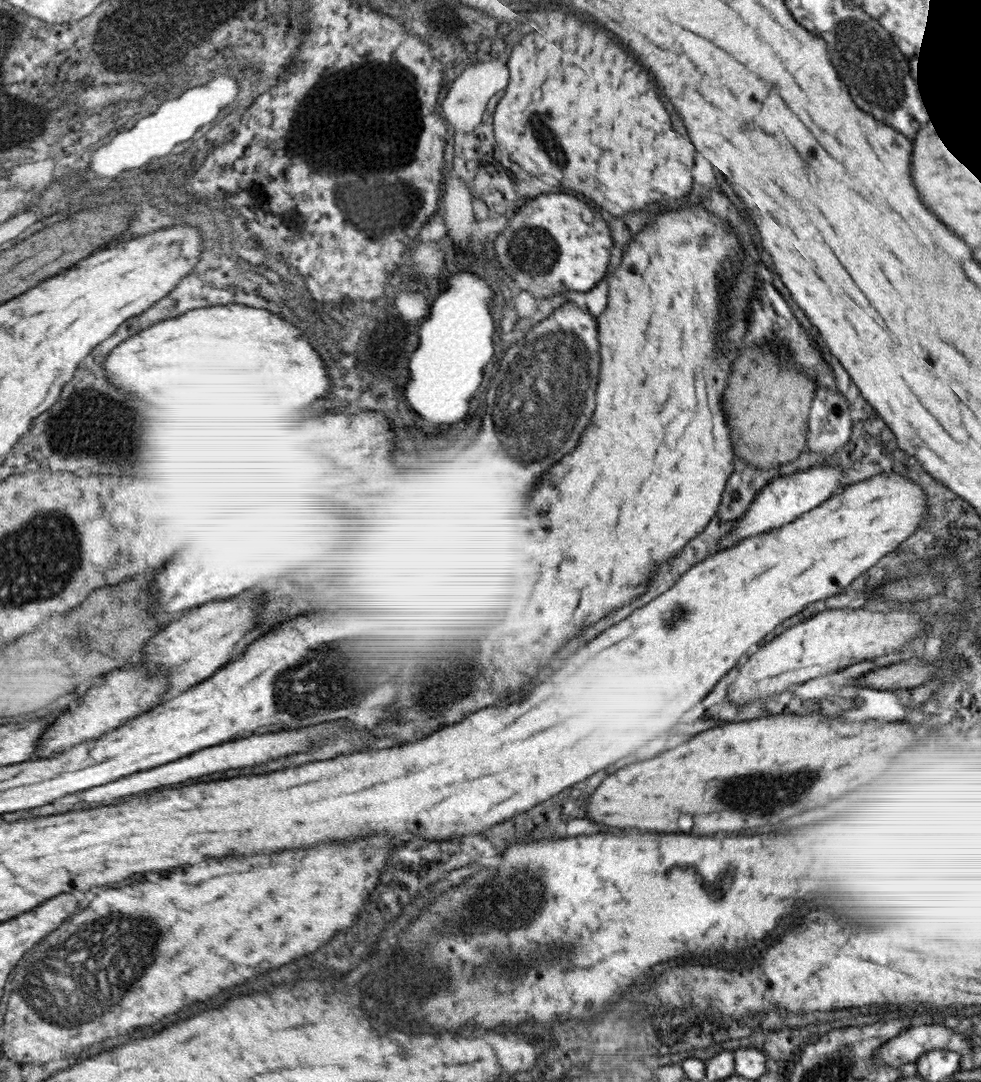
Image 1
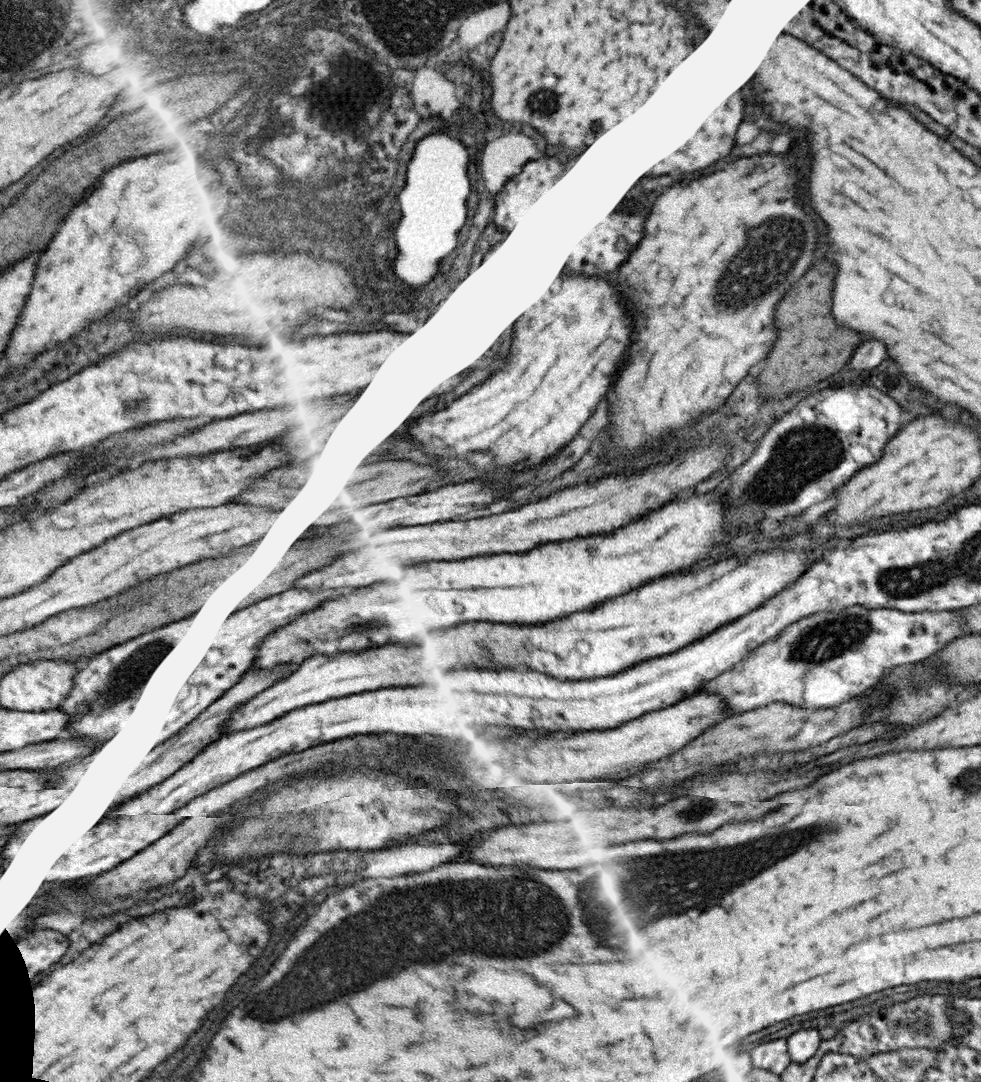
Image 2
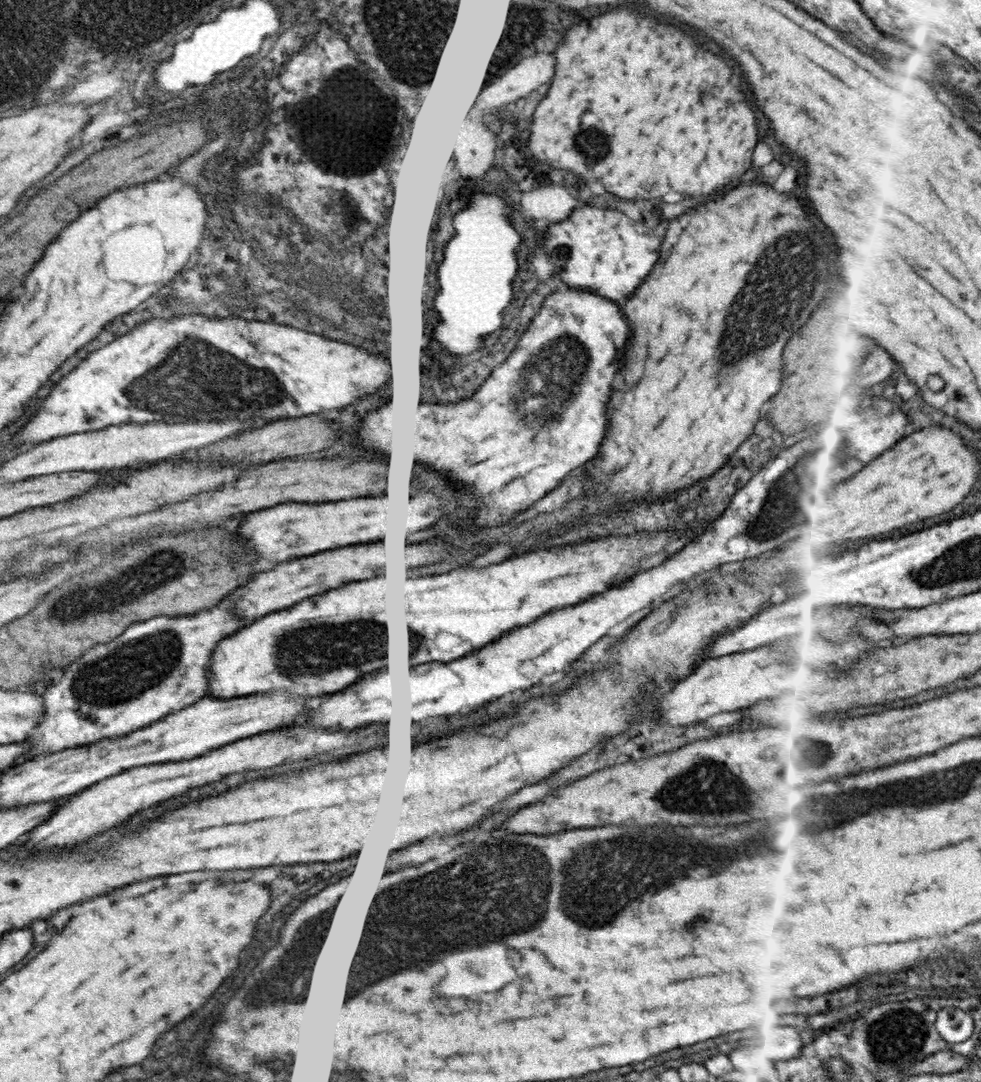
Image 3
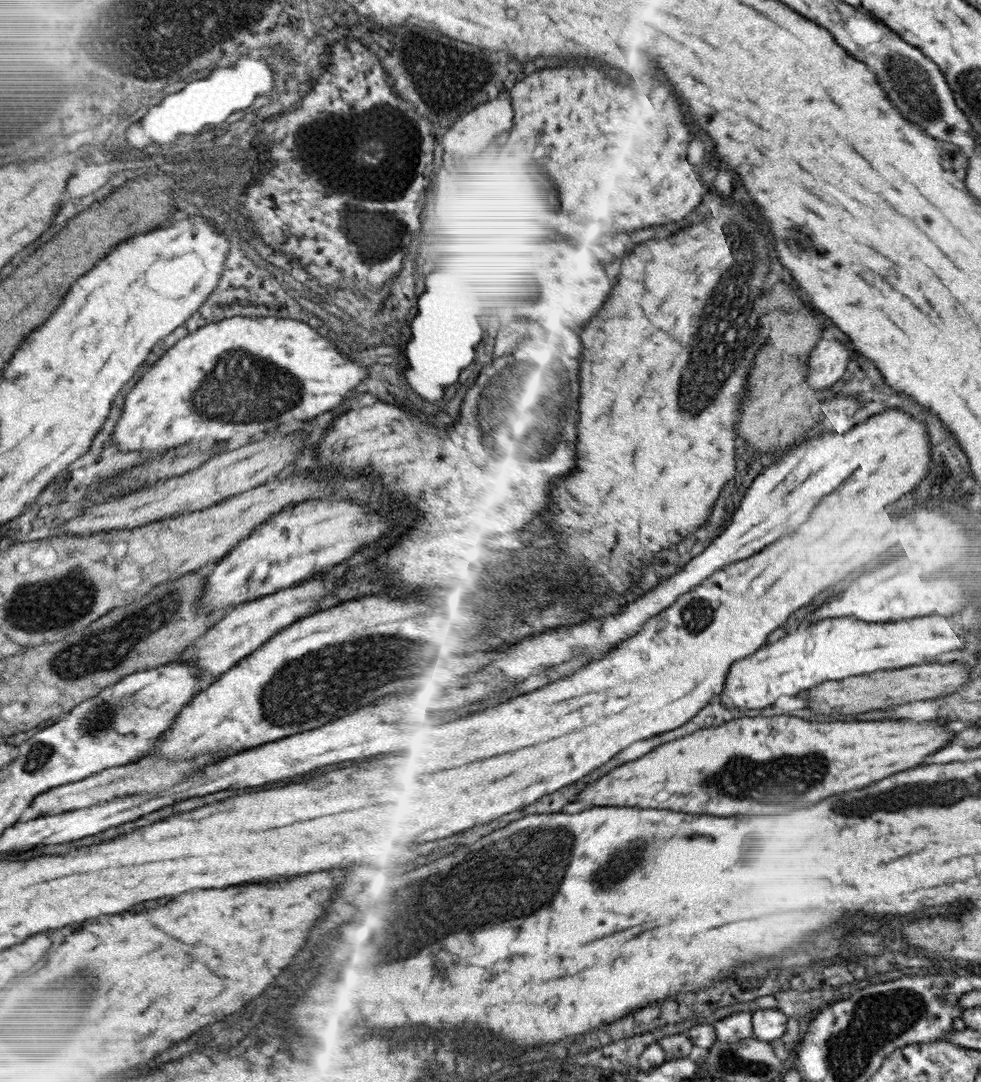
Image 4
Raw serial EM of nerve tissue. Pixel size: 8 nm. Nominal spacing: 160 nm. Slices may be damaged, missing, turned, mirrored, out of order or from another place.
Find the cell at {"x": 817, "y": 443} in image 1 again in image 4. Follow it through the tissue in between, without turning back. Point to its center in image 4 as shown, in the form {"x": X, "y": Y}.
{"x": 827, "y": 359}

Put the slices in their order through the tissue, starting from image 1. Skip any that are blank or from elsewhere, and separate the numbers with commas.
1, 4, 3, 2

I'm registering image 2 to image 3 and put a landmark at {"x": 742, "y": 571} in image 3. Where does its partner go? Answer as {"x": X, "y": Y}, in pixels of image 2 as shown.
{"x": 709, "y": 583}

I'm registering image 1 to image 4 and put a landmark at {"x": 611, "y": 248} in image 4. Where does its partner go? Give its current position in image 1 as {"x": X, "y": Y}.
{"x": 626, "y": 207}

